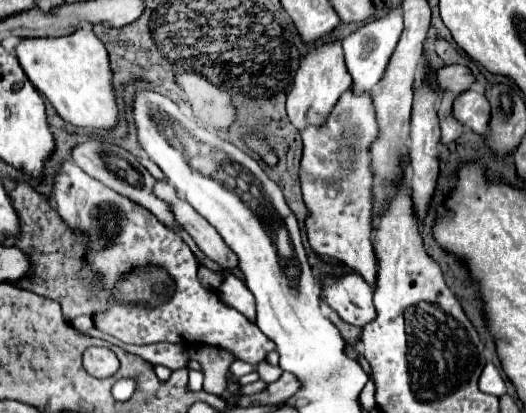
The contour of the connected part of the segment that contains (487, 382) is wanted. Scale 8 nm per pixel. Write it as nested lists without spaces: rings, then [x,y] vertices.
[[[487,362],[487,364],[485,364],[483,374],[481,374],[481,378],[479,378],[479,388],[481,388],[481,392],[493,394],[493,396],[503,396],[503,394],[507,392],[505,382],[503,382],[503,378],[501,378],[501,374],[499,374],[499,370],[495,368],[493,362]]]

